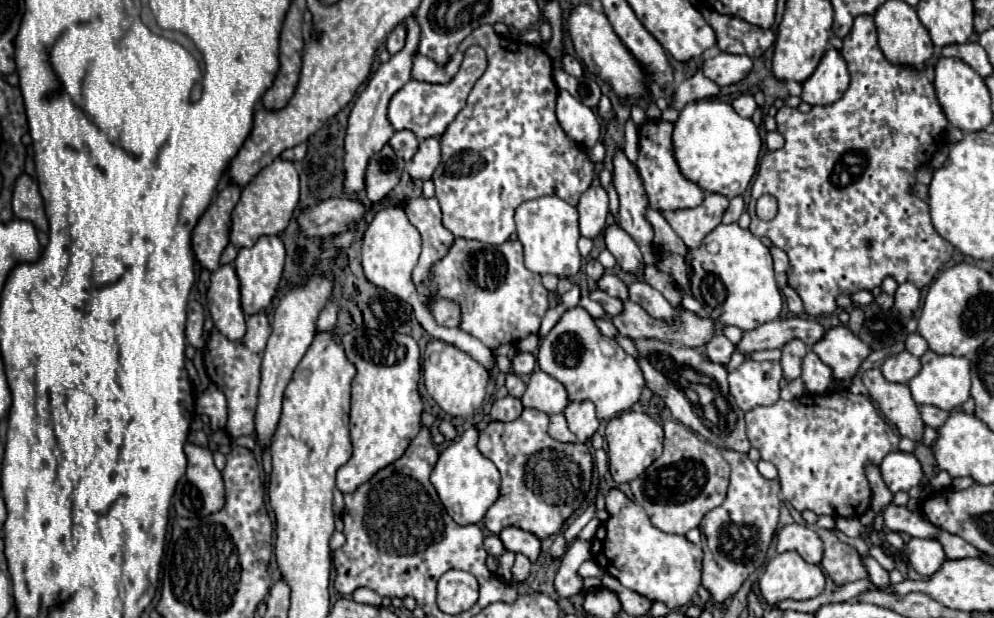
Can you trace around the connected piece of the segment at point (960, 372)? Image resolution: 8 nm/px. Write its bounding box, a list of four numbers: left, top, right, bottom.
[908,351,970,411]

